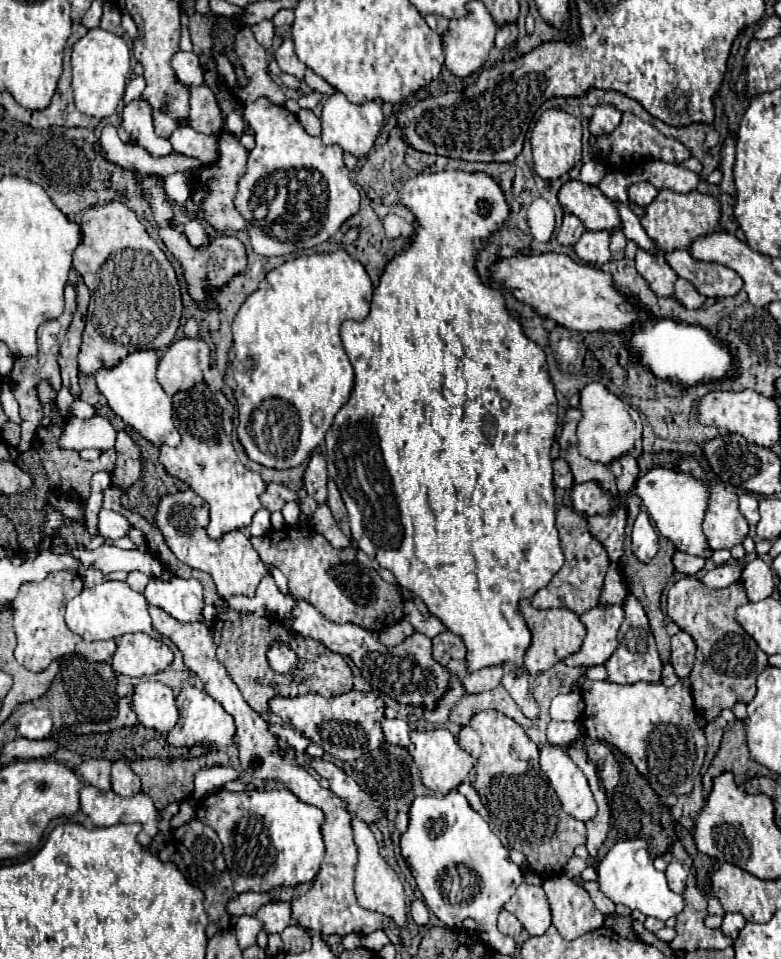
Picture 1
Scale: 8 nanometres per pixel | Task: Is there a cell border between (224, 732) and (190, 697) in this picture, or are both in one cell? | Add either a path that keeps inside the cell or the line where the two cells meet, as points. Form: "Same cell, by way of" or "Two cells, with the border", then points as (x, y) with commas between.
Same cell, by way of (210, 711)

